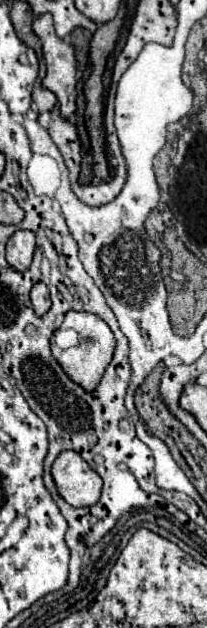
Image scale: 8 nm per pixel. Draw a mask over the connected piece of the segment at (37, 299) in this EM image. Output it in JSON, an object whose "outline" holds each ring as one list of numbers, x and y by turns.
{"outline":[[36,283,34,289,32,289,32,293,30,293,30,297,32,297,34,313,36,313,36,315,46,315,48,309,50,309,50,305,52,305,52,303,50,303,48,287,46,287,44,283]]}

